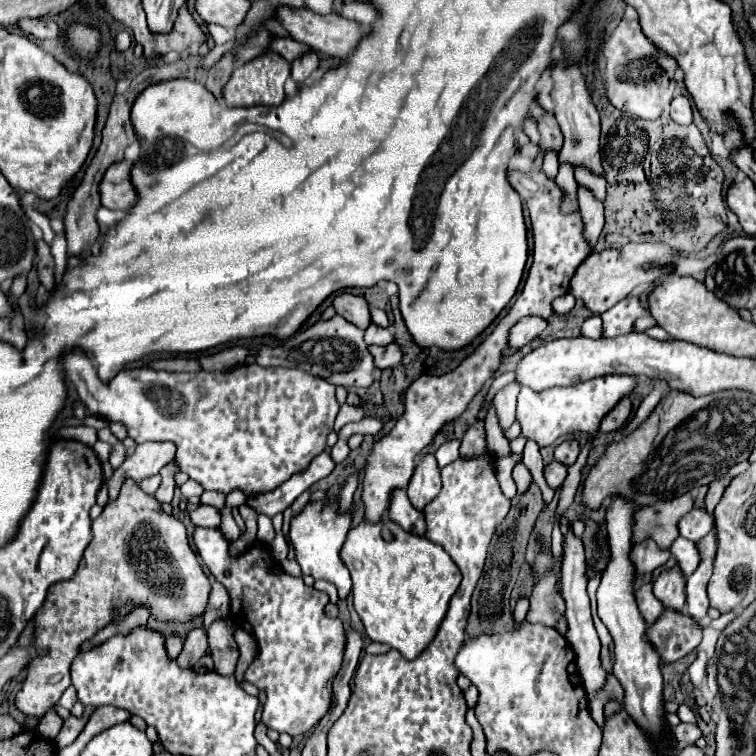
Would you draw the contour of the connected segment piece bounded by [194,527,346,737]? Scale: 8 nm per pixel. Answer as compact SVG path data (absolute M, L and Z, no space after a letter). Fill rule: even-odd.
M196 527L194 543L204 563L214 577L226 585L230 593L232 621L254 635L258 657L246 671L246 681L256 685L264 697L262 721L278 733L302 735L310 731L326 713L332 701L332 681L342 665L346 637L340 619L330 619L324 613L328 595L306 587L278 567L274 567L268 545L254 543L238 557L228 555L228 541L220 529ZM230 569L226 577L224 571Z

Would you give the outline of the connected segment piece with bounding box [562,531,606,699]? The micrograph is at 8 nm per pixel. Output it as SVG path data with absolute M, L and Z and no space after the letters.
M570 531L564 539L564 561L562 561L562 595L566 601L566 621L568 621L568 633L566 639L574 647L576 653L576 667L584 681L584 689L588 699L594 699L594 695L606 685L606 671L600 665L600 639L596 635L592 613L590 613L590 597L586 593L588 575L586 575L586 555L582 541Z

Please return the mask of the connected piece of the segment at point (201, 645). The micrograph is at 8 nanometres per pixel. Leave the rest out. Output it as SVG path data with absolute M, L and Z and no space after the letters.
M198 625L188 633L188 637L184 641L184 649L178 655L176 663L180 663L180 667L184 667L184 669L192 669L196 665L196 661L206 655L206 649L208 649L208 641L204 635L204 627Z

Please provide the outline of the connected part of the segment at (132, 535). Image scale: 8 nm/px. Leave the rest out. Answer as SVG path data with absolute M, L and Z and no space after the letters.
M132 479L124 483L118 499L108 503L102 515L94 519L92 533L94 539L86 547L74 577L54 583L48 589L42 609L36 613L34 645L48 647L50 653L42 659L32 659L32 663L28 665L28 677L16 695L16 707L26 715L42 717L50 707L58 703L62 693L70 687L70 665L80 653L82 643L90 641L108 623L124 619L140 607L148 607L150 617L154 617L156 621L188 623L194 619L202 619L206 613L212 585L202 565L198 563L196 553L190 549L184 523L172 515L166 515L160 503L152 495L146 495L136 483L132 483Z

